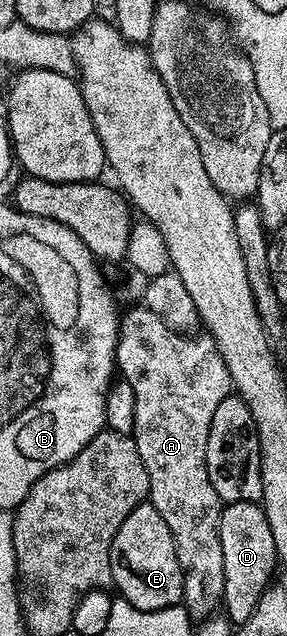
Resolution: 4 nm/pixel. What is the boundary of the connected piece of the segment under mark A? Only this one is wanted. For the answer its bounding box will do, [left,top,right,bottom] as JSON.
[115,308,232,620]

